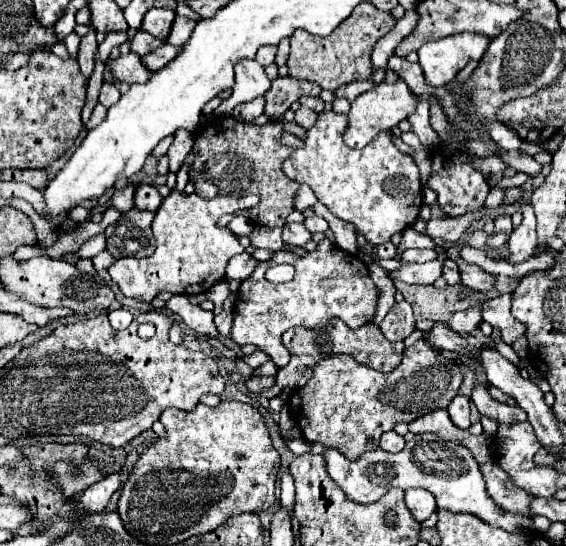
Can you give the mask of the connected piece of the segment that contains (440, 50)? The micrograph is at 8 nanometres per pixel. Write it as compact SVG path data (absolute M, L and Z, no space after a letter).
M476 32L446 36L424 44L418 50L418 64L430 86L446 86L468 64L468 60L480 60L488 44L490 38Z

